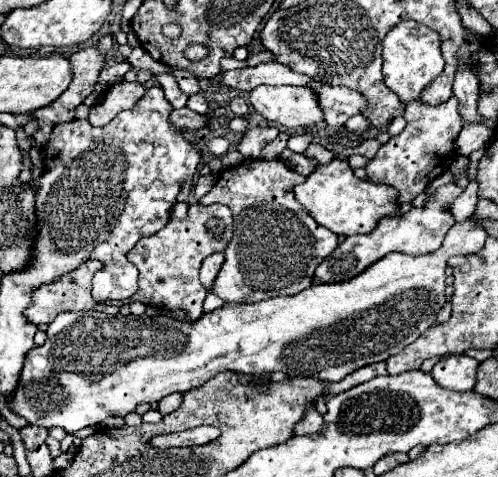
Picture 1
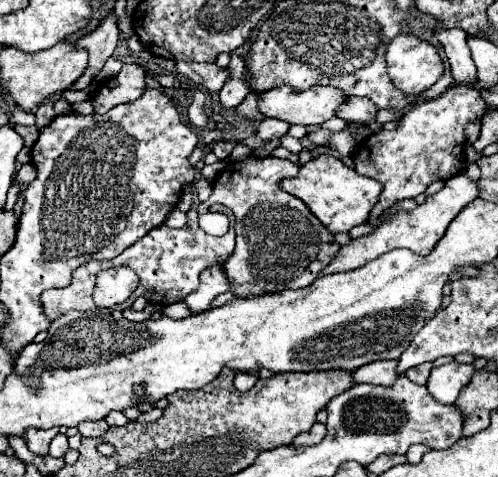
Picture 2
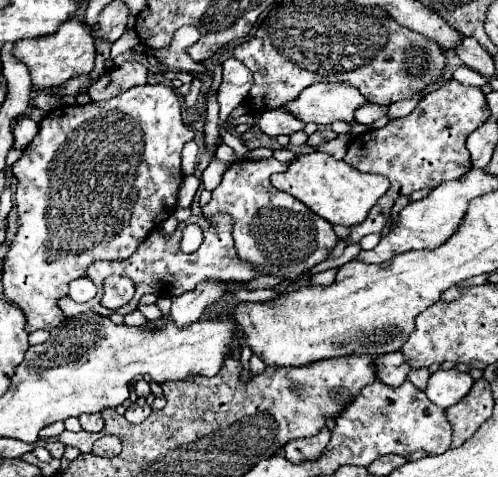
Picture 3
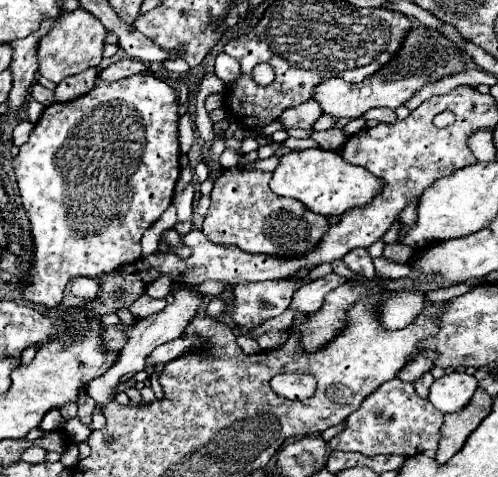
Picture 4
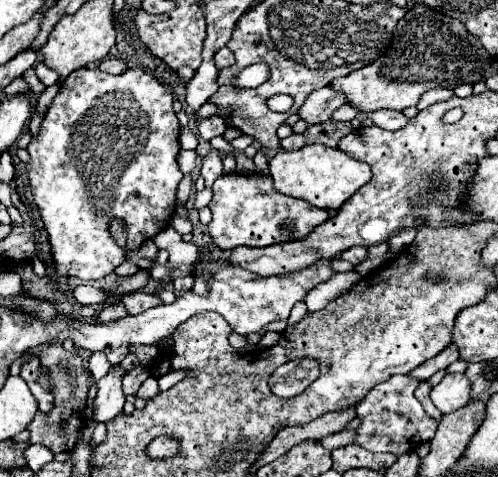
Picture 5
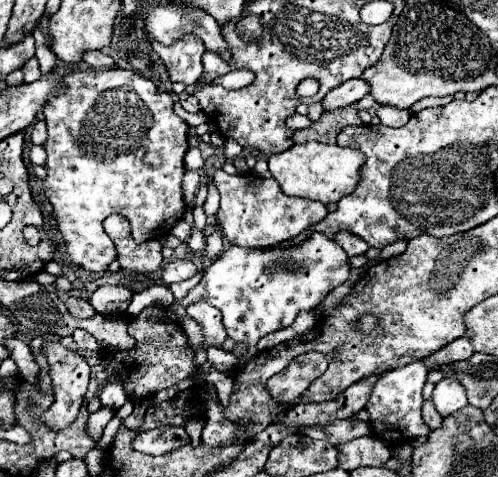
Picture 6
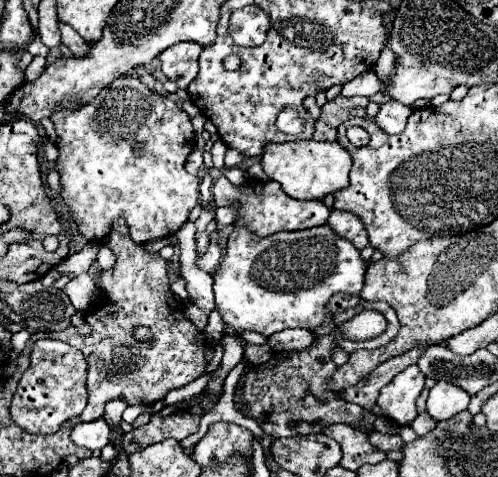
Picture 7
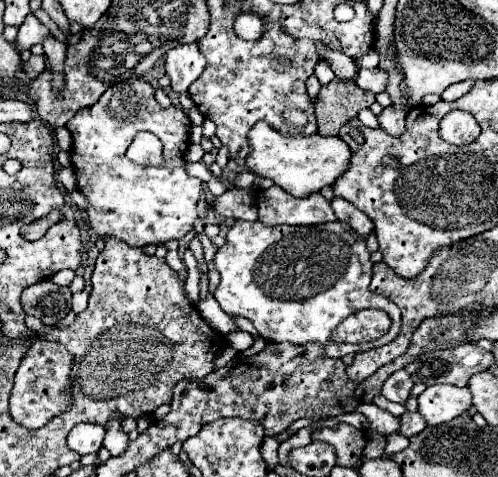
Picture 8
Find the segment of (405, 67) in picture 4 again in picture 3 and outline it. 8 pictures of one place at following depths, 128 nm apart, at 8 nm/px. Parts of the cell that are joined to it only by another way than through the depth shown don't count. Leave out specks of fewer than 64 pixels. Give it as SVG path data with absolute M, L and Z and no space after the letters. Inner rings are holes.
M318 82L318 84L312 84L308 86L296 100L288 102L282 106L282 110L294 114L298 120L302 122L314 122L318 126L326 126L326 124L332 124L336 120L344 120L344 122L352 122L354 116L352 112L360 106L360 104L366 104L368 100L364 100L364 96L360 96L360 92L352 90L350 84L324 84L324 82Z

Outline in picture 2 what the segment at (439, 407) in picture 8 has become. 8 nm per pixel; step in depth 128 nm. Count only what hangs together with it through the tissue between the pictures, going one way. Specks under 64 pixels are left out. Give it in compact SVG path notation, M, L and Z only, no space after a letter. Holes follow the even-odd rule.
M450 362L444 366L432 368L426 386L436 400L442 400L444 404L454 404L460 390L470 382L472 374L474 374L472 364Z

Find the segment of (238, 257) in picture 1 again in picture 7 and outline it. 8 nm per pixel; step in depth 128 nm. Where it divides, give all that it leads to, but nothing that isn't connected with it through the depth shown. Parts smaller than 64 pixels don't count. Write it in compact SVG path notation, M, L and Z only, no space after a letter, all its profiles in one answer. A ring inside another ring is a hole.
M220 176L212 186L212 194L214 194L216 206L232 206L238 212L234 226L246 228L260 238L272 236L282 230L290 232L290 230L304 230L304 228L322 226L322 224L326 224L326 220L330 216L330 210L324 206L322 200L294 200L294 198L286 196L282 192L280 184L274 180L260 182L260 180L248 178L242 186L234 186L228 182L226 176Z

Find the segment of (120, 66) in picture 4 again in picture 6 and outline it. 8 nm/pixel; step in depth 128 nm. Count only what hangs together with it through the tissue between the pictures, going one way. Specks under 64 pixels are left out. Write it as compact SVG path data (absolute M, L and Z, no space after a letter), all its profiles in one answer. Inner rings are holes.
M102 50L100 52L84 54L84 62L90 64L92 68L112 68L112 66L116 66L116 60L110 54L102 52Z

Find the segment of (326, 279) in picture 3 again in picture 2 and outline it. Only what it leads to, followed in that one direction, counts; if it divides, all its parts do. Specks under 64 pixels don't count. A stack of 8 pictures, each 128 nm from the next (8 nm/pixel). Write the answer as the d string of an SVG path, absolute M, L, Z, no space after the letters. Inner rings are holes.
M456 174L456 176L452 176L452 178L446 182L446 186L444 186L440 192L428 196L428 200L426 200L424 204L416 206L416 208L410 210L410 212L404 212L404 210L402 210L402 212L396 212L396 214L388 216L388 220L384 220L372 234L350 240L350 244L342 246L342 248L338 250L338 254L330 260L330 264L320 270L318 276L356 270L356 268L368 264L370 260L378 258L380 254L398 248L408 248L408 250L412 250L414 254L420 254L420 256L429 254L434 249L434 246L438 244L438 240L444 236L444 232L446 232L448 224L454 220L454 216L456 216L466 204L470 204L474 198L478 198L478 186L476 186L476 182L468 180L464 174Z

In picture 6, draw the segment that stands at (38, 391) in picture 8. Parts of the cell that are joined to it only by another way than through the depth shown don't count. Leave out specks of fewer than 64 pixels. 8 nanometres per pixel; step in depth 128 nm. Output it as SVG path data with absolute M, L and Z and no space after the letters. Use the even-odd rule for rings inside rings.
M58 342L44 344L44 354L46 354L48 364L50 364L50 378L52 378L56 394L54 394L54 404L48 410L40 412L38 416L48 428L58 430L58 428L64 428L64 426L68 426L76 420L76 416L80 412L80 406L82 406L82 400L84 400L84 394L86 394L86 388L88 388L90 366L86 364L86 360L80 354L66 350Z

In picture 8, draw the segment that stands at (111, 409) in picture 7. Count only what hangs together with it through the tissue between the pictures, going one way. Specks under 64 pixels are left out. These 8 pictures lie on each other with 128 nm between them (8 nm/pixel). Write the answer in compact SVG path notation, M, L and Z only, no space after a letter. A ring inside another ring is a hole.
M116 412L106 428L104 448L108 448L112 456L120 456L126 450L126 446L128 446L128 434L122 432L122 414Z

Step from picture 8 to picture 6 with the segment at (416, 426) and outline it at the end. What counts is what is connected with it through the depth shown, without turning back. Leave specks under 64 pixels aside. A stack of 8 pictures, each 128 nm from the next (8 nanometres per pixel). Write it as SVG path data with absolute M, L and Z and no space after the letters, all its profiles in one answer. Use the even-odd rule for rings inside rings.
M426 400L426 402L424 402L424 406L422 406L422 418L424 418L424 422L426 422L432 430L436 430L436 428L442 424L442 416L440 416L438 410L434 408L432 400Z

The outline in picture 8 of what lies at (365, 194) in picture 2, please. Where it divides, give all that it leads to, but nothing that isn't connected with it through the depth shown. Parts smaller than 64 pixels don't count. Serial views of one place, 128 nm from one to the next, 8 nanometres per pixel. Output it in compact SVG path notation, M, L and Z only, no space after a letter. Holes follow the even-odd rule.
M258 122L250 132L252 152L246 158L248 168L254 174L272 178L280 188L284 188L294 198L306 198L320 192L324 186L332 186L350 164L350 148L338 136L282 136L266 122Z

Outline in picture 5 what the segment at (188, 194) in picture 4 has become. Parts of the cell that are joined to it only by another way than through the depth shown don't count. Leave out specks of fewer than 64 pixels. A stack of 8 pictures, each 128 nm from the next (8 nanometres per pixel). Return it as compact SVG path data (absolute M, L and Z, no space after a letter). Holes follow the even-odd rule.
M174 214L172 220L170 220L170 226L172 226L176 232L180 232L180 234L188 234L188 232L192 232L192 222L190 222L188 214L186 214L186 216Z

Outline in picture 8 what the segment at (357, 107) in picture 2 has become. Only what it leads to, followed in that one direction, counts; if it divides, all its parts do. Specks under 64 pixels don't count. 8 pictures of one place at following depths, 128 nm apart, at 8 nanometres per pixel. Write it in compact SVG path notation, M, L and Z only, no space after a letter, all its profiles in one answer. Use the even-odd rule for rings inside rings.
M388 106L376 118L380 122L380 128L386 130L390 136L402 136L402 132L404 132L404 120L406 120L406 110Z

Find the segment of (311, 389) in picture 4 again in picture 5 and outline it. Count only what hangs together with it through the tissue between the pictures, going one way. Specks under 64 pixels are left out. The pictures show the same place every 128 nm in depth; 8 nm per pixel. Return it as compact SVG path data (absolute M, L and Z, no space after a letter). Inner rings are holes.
M300 358L300 360L292 360L276 368L268 384L276 396L290 398L290 396L298 396L300 392L304 392L312 384L312 380L318 378L318 372L320 368L316 360Z

